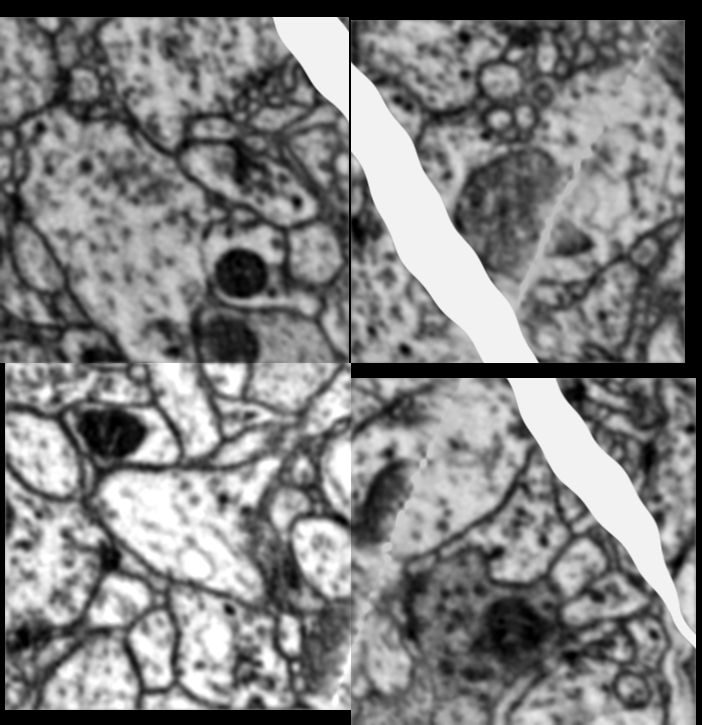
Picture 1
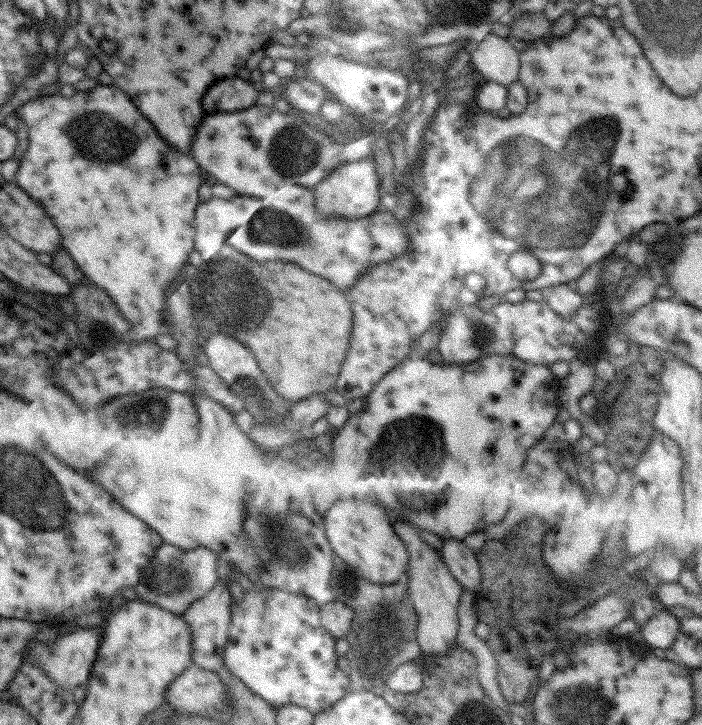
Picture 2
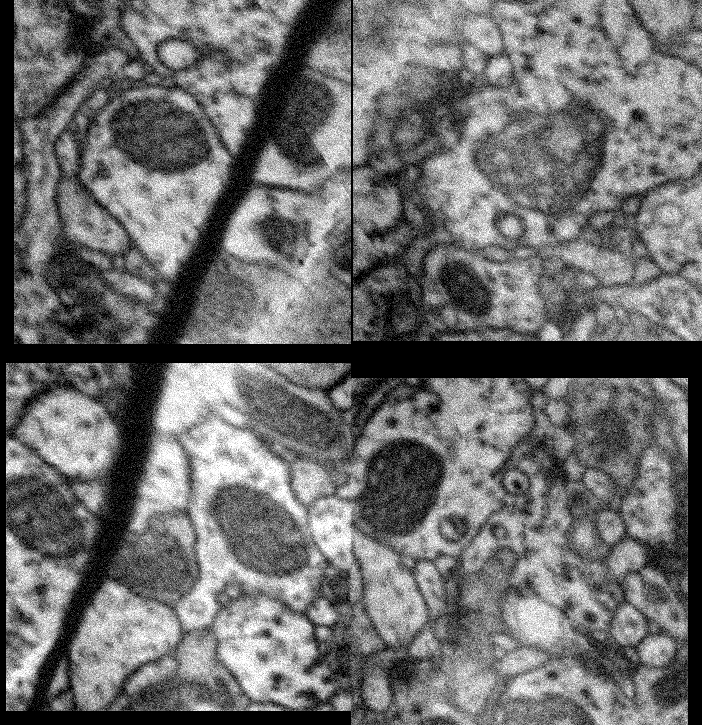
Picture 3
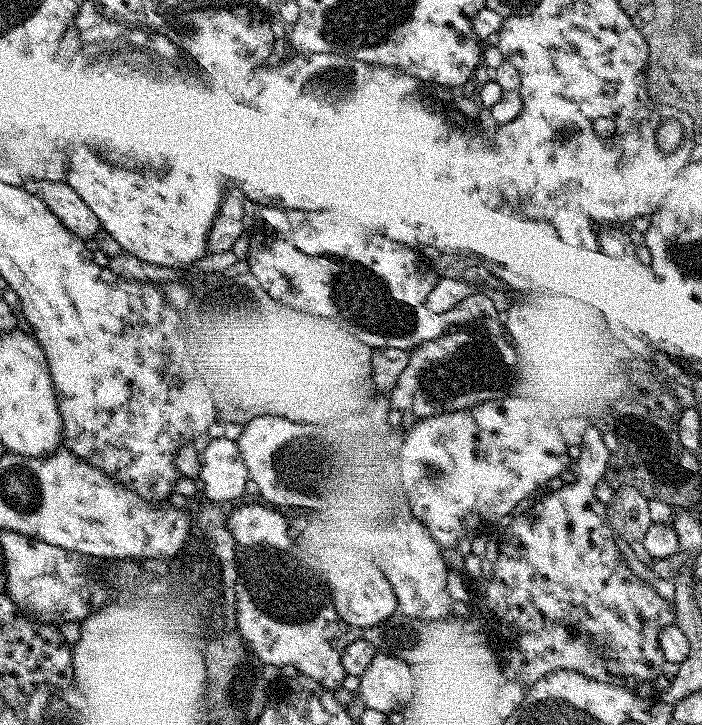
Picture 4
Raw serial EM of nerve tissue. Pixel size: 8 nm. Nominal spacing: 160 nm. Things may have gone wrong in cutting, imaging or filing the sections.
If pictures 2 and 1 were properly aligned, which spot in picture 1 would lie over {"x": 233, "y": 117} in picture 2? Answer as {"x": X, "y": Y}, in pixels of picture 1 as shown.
{"x": 235, "y": 150}

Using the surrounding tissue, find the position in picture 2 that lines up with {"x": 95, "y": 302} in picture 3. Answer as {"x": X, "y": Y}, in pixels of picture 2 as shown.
{"x": 15, "y": 290}

